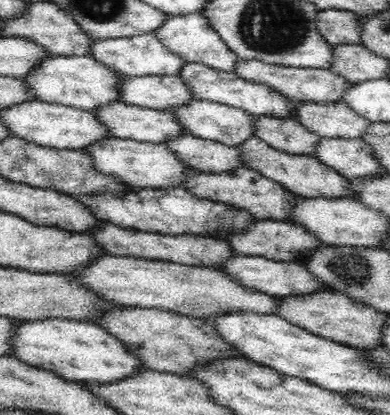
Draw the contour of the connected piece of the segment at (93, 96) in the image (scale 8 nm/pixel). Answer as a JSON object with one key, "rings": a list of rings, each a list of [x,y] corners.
{"rings":[[[50,54],[36,64],[29,75],[22,80],[35,99],[91,112],[112,102],[123,102],[119,96],[122,76],[124,76],[122,73],[110,69],[108,65],[98,63],[89,55],[66,57]]]}

